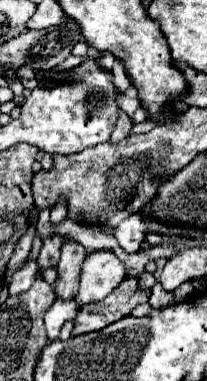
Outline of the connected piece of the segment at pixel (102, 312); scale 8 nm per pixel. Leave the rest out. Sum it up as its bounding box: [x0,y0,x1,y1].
[72,279,150,335]

